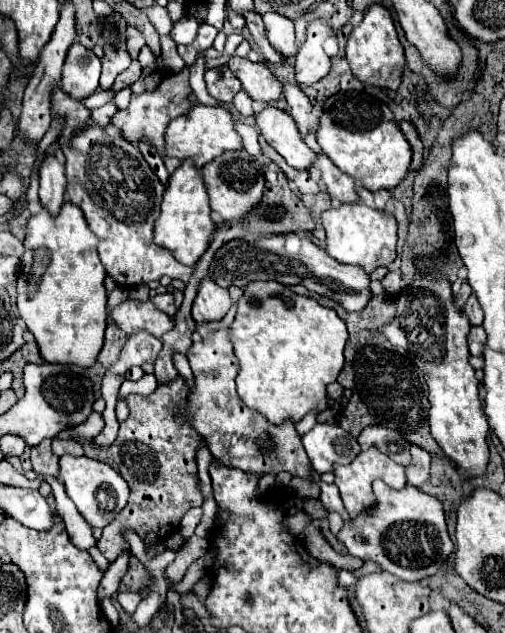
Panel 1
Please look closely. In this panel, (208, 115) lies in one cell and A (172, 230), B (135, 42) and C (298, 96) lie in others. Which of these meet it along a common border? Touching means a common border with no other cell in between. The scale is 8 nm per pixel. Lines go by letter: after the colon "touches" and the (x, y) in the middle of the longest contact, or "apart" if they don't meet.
A: touches (193, 162)
B: apart
C: apart

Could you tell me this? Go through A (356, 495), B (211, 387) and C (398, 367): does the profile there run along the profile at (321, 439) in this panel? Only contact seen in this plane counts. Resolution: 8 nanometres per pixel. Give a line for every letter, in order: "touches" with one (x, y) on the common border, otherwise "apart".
A: touches (346, 463)
B: touches (306, 453)
C: touches (346, 430)

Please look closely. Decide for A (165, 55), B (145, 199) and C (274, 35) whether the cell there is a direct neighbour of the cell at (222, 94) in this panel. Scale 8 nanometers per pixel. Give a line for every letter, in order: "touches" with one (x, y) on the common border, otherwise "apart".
A: apart
B: apart
C: apart

